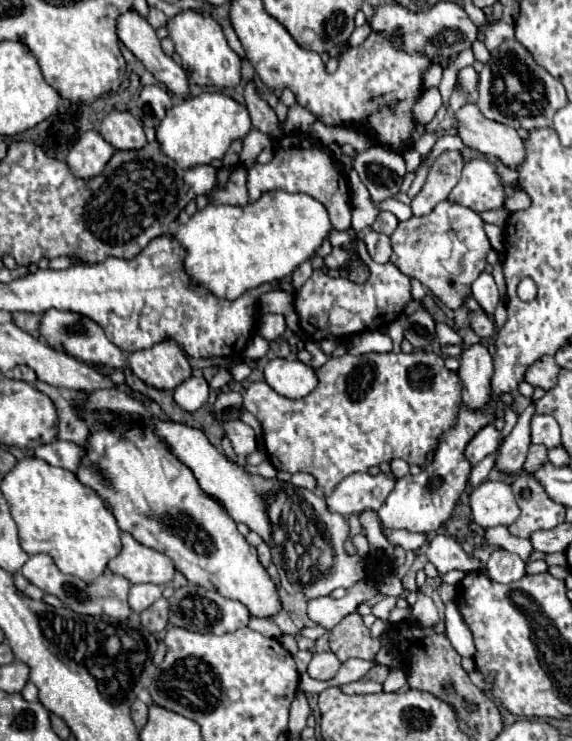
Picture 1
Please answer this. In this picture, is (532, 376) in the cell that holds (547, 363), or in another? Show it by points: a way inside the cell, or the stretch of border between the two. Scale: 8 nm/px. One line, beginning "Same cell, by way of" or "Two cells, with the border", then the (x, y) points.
Same cell, by way of (545, 376)

